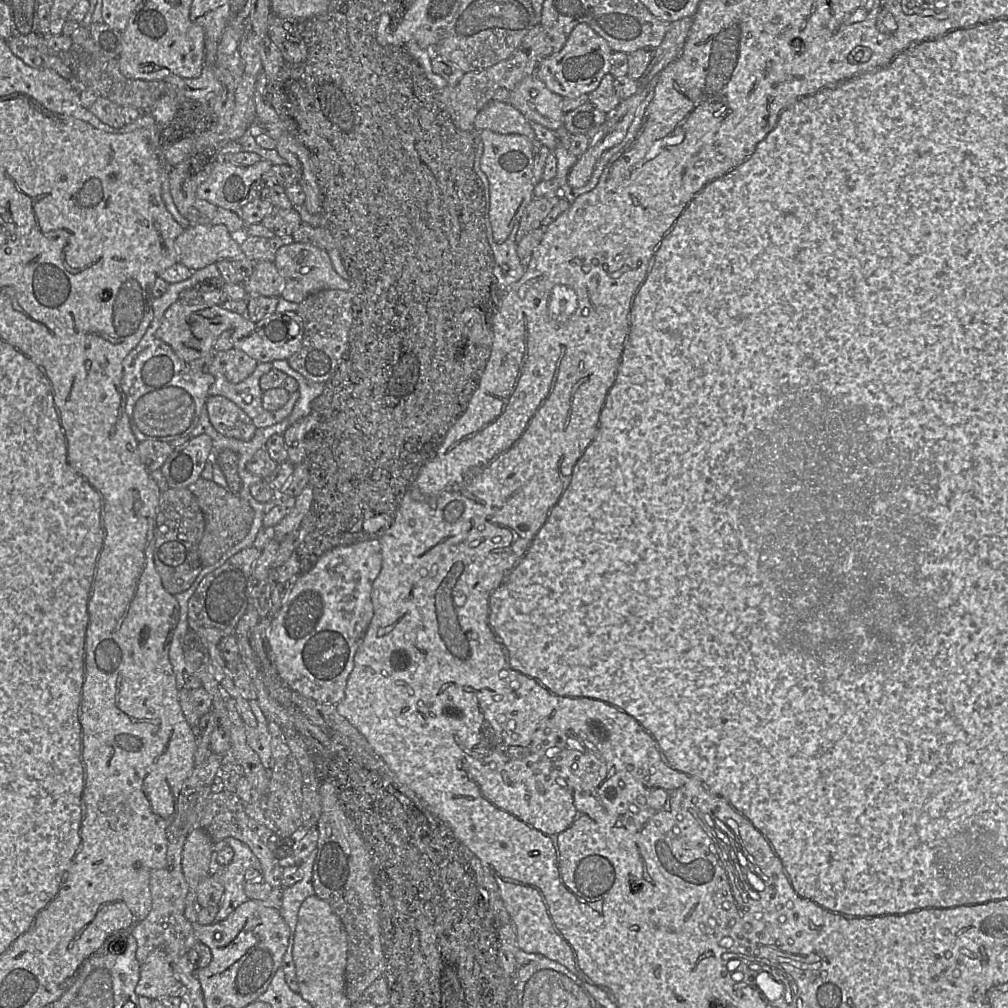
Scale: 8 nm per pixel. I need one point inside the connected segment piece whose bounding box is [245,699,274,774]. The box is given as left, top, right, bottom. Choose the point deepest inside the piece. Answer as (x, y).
(258, 738)

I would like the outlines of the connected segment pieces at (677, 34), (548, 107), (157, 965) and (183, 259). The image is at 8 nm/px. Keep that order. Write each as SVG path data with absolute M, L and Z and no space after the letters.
M686 16L670 23L662 43L655 49L655 55L643 76L636 80L640 86L647 86L663 68L674 61L682 52L685 40L693 23L694 16Z
M536 73L525 77L510 91L510 95L509 104L529 122L536 122L553 132L564 126L563 97L549 90Z
M156 948L140 965L140 978L135 992L138 996L145 996L151 1000L162 999L169 995L176 983L177 979L164 949Z
M191 225L177 237L178 262L192 271L243 255L238 238L225 225Z

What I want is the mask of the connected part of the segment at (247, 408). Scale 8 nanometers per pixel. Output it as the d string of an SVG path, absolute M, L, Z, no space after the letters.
M214 353L208 373L215 381L209 388L209 396L219 395L231 400L251 418L257 429L277 424L290 416L299 399L299 392L291 393L288 402L279 410L274 412L265 410L262 405L263 390L260 387L260 379L272 368L274 368L272 363L258 363L250 376L240 383L233 384L225 376L225 364L215 359Z

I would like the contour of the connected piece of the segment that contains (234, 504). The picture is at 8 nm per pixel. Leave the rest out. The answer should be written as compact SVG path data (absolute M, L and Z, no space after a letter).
M199 478L187 487L196 497L205 518L205 530L199 544L199 556L203 567L216 563L228 550L241 542L249 533L255 512L238 494L215 483Z

